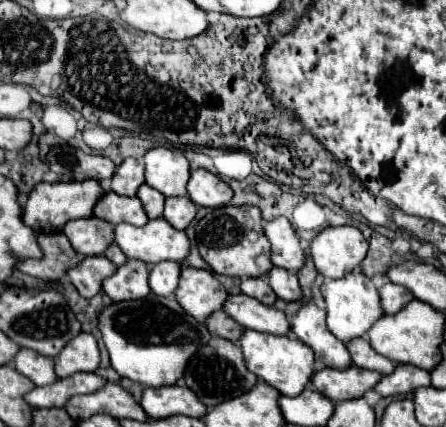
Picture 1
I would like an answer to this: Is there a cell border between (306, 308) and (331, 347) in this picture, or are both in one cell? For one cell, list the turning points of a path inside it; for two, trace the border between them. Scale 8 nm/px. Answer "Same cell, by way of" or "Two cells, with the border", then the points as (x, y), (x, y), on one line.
Same cell, by way of (320, 340)

